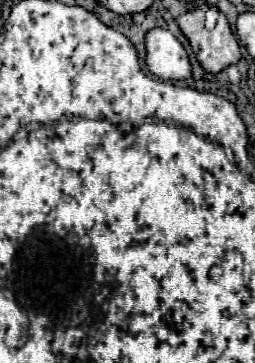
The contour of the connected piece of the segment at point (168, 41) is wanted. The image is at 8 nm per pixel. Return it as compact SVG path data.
M162 27L146 33L146 65L150 73L164 81L186 79L192 75L186 49L168 29Z

